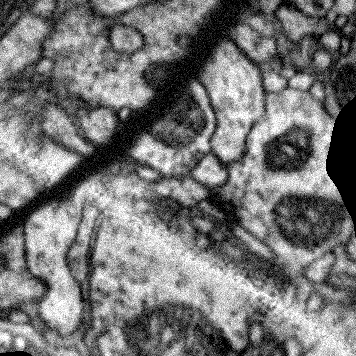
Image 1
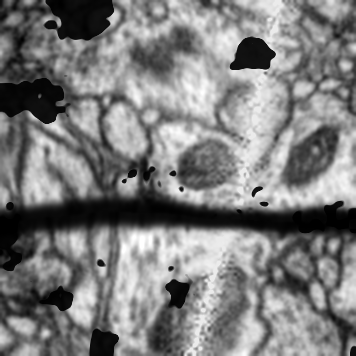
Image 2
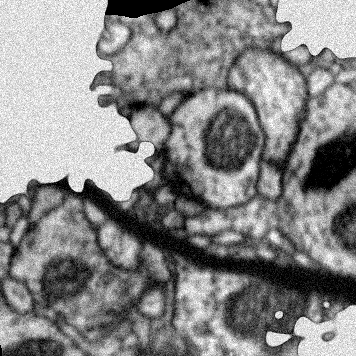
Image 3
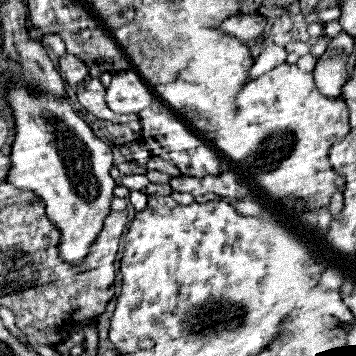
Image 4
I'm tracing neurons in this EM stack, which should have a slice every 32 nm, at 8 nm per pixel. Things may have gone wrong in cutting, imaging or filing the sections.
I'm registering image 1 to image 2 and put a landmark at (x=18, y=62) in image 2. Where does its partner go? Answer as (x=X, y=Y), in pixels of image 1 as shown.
(x=38, y=57)

